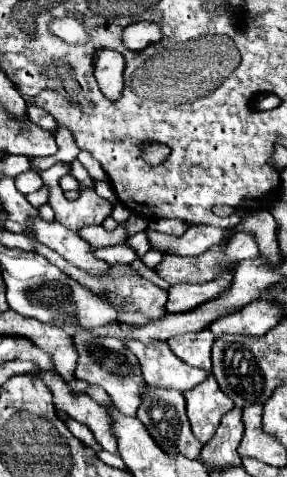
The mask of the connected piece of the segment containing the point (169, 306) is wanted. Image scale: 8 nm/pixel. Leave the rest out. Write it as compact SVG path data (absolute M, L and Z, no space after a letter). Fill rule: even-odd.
M233 267L223 271L219 279L205 283L205 285L189 285L189 283L177 283L169 289L169 297L165 303L165 313L183 313L195 309L199 303L205 303L207 299L215 299L219 291L223 291L223 283L227 283L227 277L233 277Z

